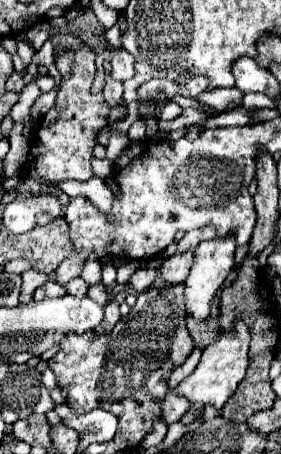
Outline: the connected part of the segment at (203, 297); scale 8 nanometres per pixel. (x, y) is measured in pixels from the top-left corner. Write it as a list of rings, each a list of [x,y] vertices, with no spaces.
[[[226,235],[226,237],[212,237],[208,241],[202,241],[196,251],[194,251],[194,265],[190,269],[188,279],[184,281],[186,291],[184,291],[184,303],[186,303],[186,311],[192,313],[196,319],[206,319],[210,315],[210,303],[216,295],[216,289],[224,283],[228,271],[236,265],[234,263],[234,249],[236,249],[236,239],[234,235]]]

